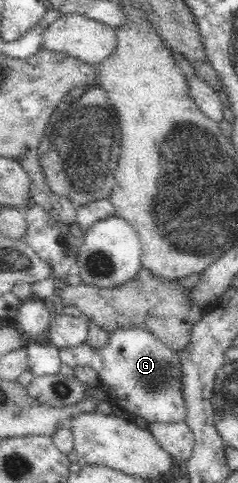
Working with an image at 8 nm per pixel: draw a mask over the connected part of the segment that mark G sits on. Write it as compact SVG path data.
M127 325L123 329L115 329L109 333L109 341L105 347L89 347L88 345L77 345L77 347L66 347L59 350L60 361L69 367L91 366L97 371L99 383L111 386L111 404L128 411L131 419L140 423L179 423L185 422L186 407L181 385L181 364L177 350L167 347L152 333Z

